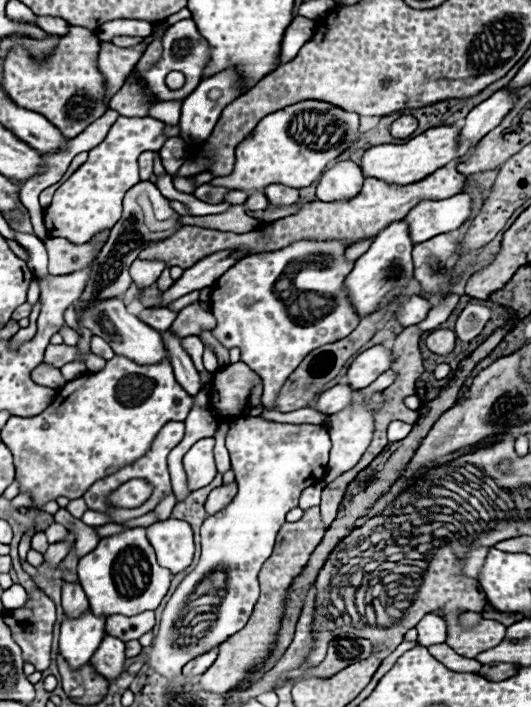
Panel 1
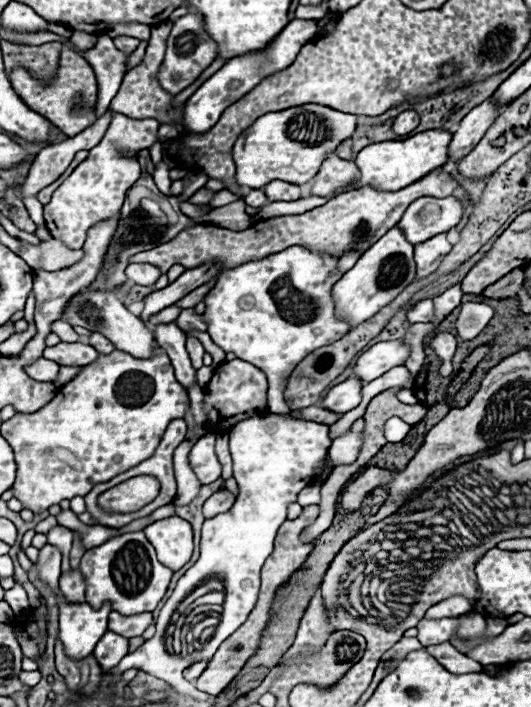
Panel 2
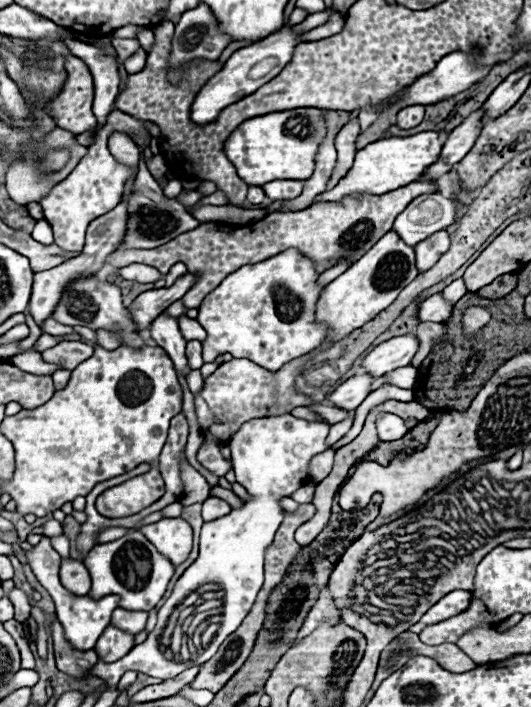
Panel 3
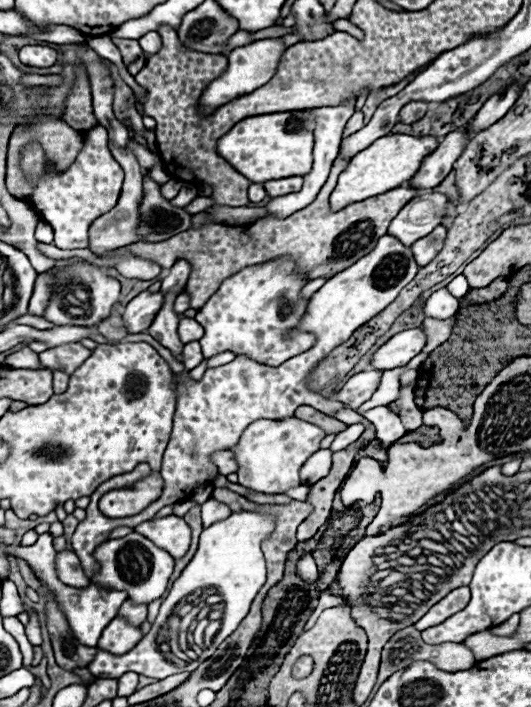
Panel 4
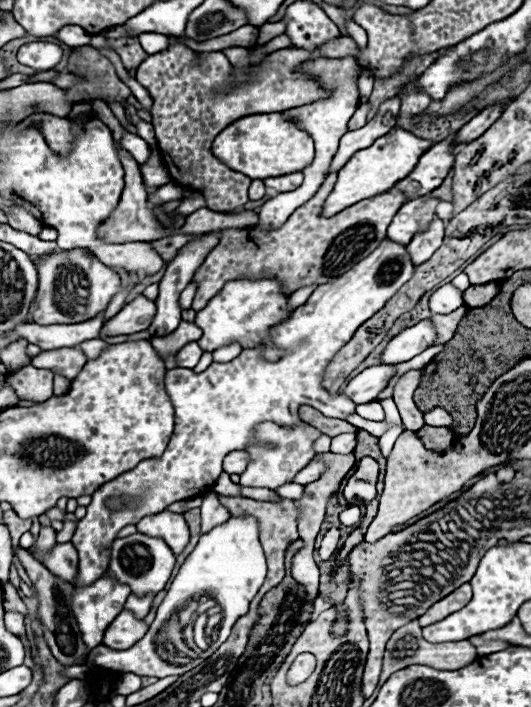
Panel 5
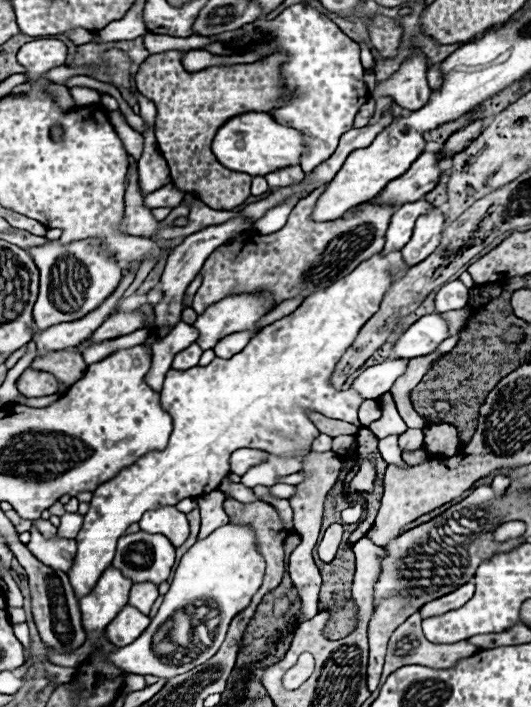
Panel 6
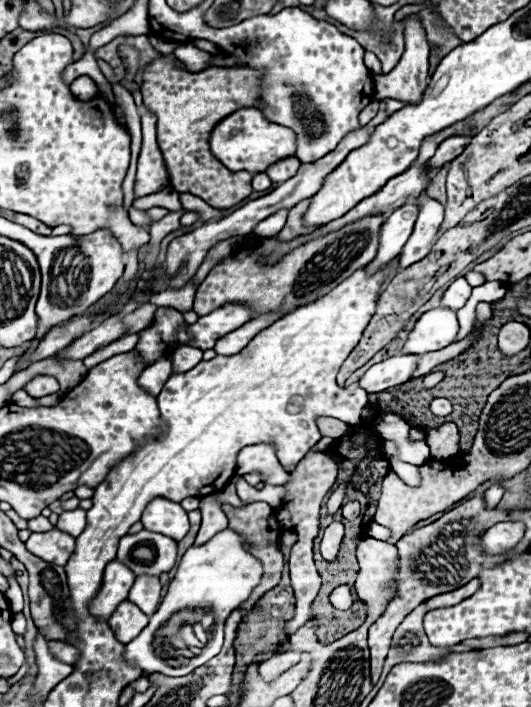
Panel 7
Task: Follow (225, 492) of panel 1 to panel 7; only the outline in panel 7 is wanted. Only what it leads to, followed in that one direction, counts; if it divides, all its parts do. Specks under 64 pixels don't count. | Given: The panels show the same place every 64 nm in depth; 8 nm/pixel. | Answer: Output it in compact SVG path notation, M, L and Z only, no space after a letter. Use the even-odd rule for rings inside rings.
M218 494L200 498L200 502L202 502L202 506L200 506L200 510L202 510L202 526L200 526L200 532L196 536L194 546L206 544L212 536L216 536L218 532L222 532L222 530L228 528L226 514L222 512L220 504L216 502L216 498L218 498Z

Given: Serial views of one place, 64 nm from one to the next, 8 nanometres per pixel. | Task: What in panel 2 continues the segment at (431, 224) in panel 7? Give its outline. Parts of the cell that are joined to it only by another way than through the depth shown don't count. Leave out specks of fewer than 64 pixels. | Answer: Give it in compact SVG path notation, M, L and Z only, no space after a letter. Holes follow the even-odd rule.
M438 234L422 244L416 244L414 258L418 264L418 278L428 276L428 272L434 272L434 268L438 268L438 264L442 262L442 256L446 256L450 248L452 244L446 240L446 234Z

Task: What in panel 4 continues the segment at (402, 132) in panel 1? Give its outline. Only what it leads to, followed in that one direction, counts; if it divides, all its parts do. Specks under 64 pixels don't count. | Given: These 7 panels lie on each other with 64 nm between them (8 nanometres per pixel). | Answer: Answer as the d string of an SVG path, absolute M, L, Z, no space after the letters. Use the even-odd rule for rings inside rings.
M414 100L414 102L408 102L402 110L400 110L400 122L406 122L406 124L412 124L414 120L420 120L428 110L428 104L424 100Z

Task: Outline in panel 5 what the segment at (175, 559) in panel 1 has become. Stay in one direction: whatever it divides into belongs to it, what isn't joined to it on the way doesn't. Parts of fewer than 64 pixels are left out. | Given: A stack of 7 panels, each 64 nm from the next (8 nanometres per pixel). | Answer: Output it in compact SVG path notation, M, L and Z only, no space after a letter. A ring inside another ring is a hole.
M162 510L152 516L144 516L136 526L138 526L138 532L142 534L164 538L174 554L180 554L190 538L190 530L184 516L168 510Z

